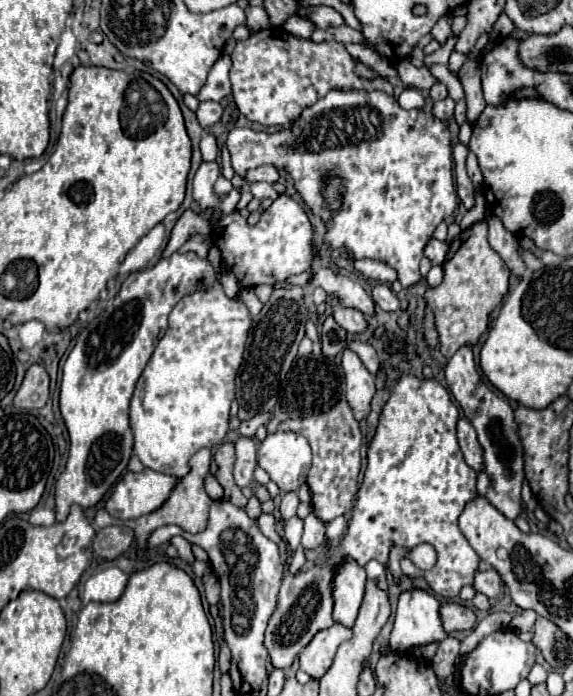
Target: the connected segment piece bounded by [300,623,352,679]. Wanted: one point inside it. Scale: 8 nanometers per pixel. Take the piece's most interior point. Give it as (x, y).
(318, 655)

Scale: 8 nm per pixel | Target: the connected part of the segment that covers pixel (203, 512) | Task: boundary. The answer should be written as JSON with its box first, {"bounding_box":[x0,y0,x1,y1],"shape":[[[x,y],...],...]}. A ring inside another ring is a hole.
{"bounding_box":[94,449,212,551],"shape":[[[200,449],[198,453],[194,453],[194,455],[190,457],[190,469],[192,469],[192,471],[190,471],[186,477],[182,477],[182,479],[178,481],[178,485],[174,487],[174,491],[172,491],[172,495],[168,497],[168,501],[166,501],[160,509],[156,509],[154,513],[142,515],[142,517],[138,517],[138,519],[118,521],[118,519],[114,519],[112,515],[108,515],[106,509],[100,509],[100,511],[96,513],[94,523],[96,523],[100,529],[102,529],[102,527],[108,527],[108,525],[118,525],[118,523],[128,525],[130,529],[134,529],[136,541],[138,541],[138,545],[140,545],[140,551],[146,549],[146,539],[148,539],[148,535],[150,535],[154,529],[158,529],[158,527],[162,527],[162,525],[168,525],[168,523],[176,523],[176,525],[180,525],[182,529],[186,529],[186,531],[190,531],[190,533],[202,531],[202,527],[206,527],[206,515],[208,515],[208,507],[210,507],[210,503],[212,503],[212,499],[208,499],[208,495],[206,495],[206,491],[204,491],[204,487],[202,487],[202,479],[206,477],[206,473],[208,473],[208,469],[210,469],[210,459],[212,459],[210,449]]]}

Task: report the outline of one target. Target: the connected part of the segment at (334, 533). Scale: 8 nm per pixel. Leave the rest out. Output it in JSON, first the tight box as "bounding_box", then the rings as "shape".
{"bounding_box":[326,517,346,543],"shape":[[[338,517],[338,519],[330,521],[328,527],[326,527],[326,537],[328,537],[328,541],[332,541],[332,543],[338,541],[340,535],[344,533],[344,527],[346,527],[346,519],[344,519],[344,517]]]}

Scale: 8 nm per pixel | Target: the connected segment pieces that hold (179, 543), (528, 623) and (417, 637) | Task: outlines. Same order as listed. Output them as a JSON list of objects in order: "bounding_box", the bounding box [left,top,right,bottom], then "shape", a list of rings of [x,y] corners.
[{"bounding_box":[170,537,194,563],"shape":[[[172,537],[170,543],[178,549],[178,555],[180,555],[186,563],[192,563],[192,559],[194,559],[194,555],[192,555],[192,545],[190,545],[184,537]]]},{"bounding_box":[510,610,536,631],"shape":[[[524,610],[521,615],[514,617],[510,622],[510,629],[515,631],[532,631],[532,625],[536,621],[536,613],[533,610]]]},{"bounding_box":[390,589,446,651],"shape":[[[424,589],[404,591],[398,599],[396,621],[390,635],[392,651],[406,651],[414,645],[442,641],[446,637],[438,615],[440,603]]]}]

